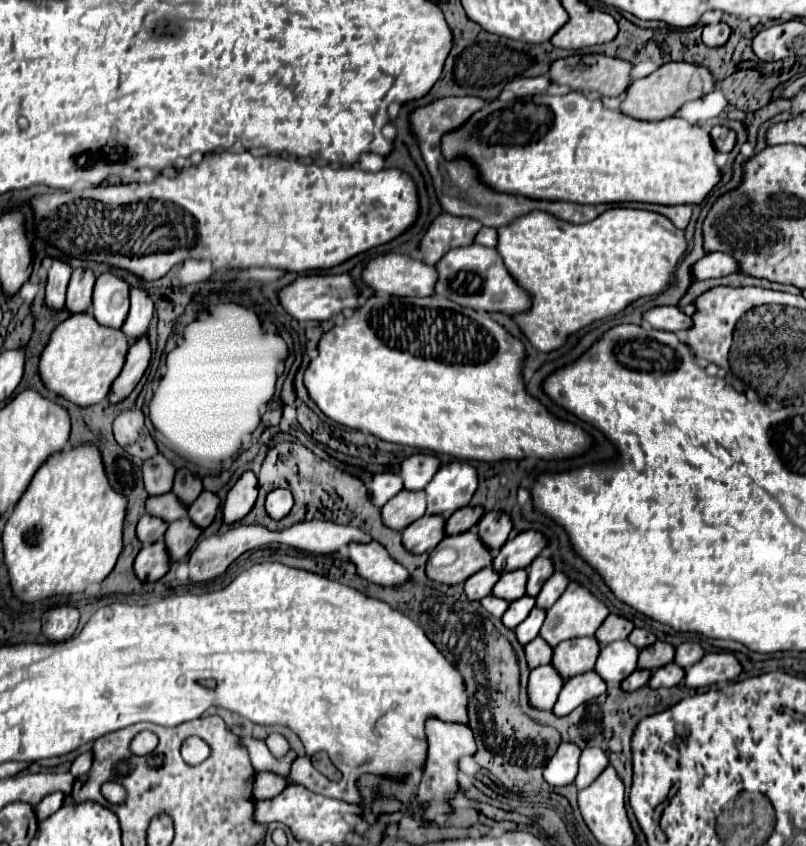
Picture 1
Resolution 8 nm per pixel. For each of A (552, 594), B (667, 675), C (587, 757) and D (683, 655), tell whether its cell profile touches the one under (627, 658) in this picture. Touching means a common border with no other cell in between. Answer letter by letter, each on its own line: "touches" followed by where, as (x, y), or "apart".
A: apart
B: apart
C: apart
D: apart

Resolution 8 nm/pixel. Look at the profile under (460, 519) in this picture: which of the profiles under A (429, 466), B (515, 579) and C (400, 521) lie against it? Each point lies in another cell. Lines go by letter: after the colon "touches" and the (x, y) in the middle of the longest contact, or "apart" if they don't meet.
A: apart
B: apart
C: apart

